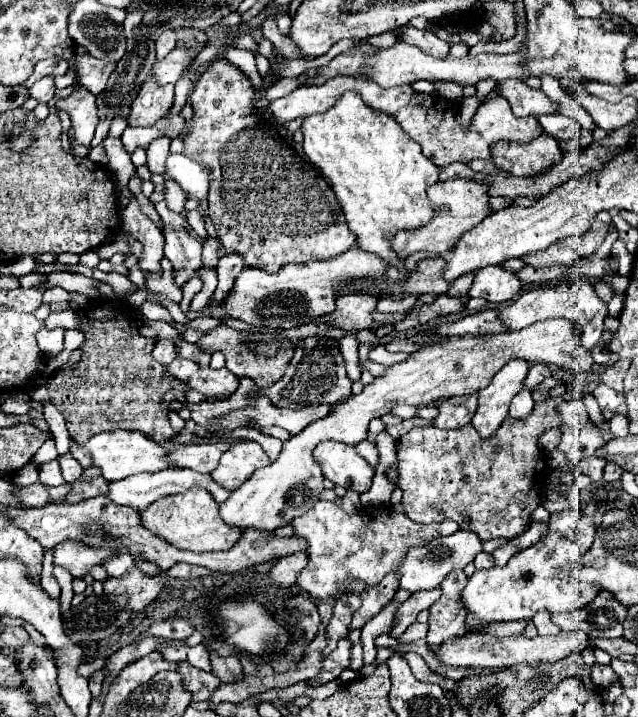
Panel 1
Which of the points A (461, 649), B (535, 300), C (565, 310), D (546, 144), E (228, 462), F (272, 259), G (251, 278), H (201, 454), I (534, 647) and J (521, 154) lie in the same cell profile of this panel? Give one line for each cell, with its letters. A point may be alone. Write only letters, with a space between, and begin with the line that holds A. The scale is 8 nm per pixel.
A I
B C
D J
E
F
G
H

